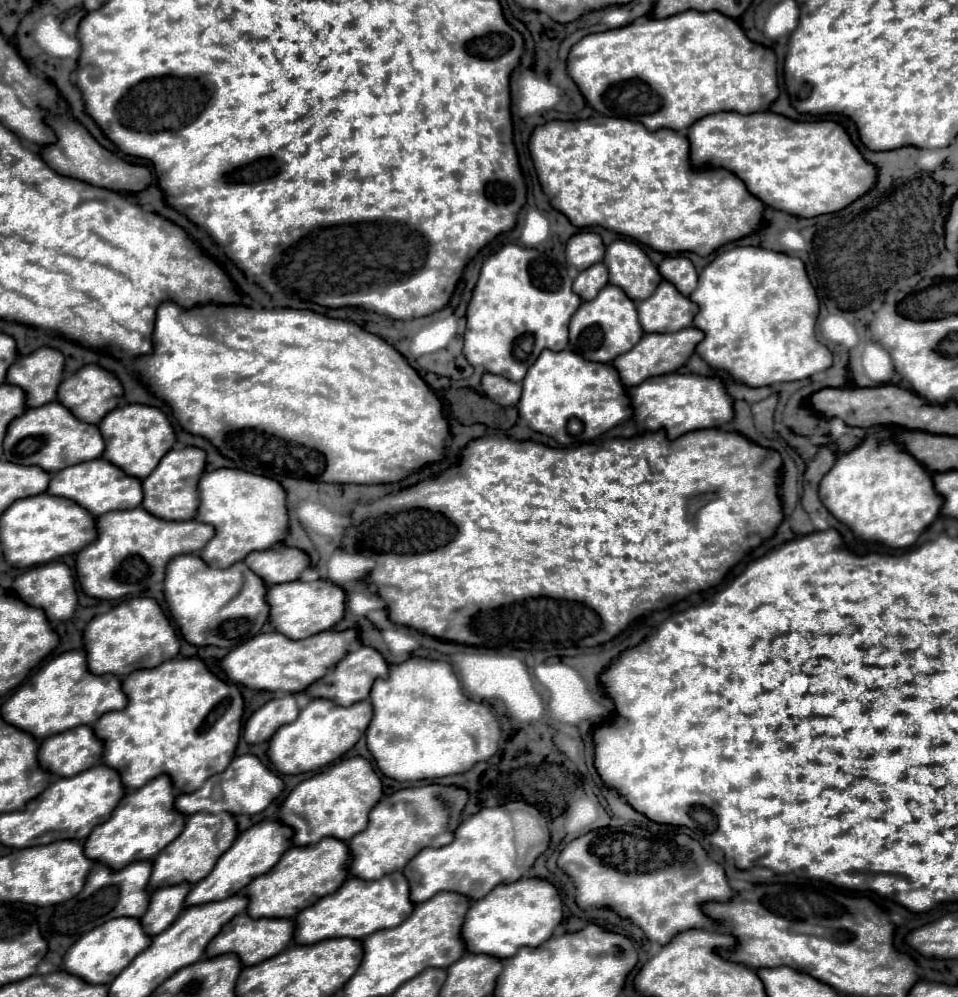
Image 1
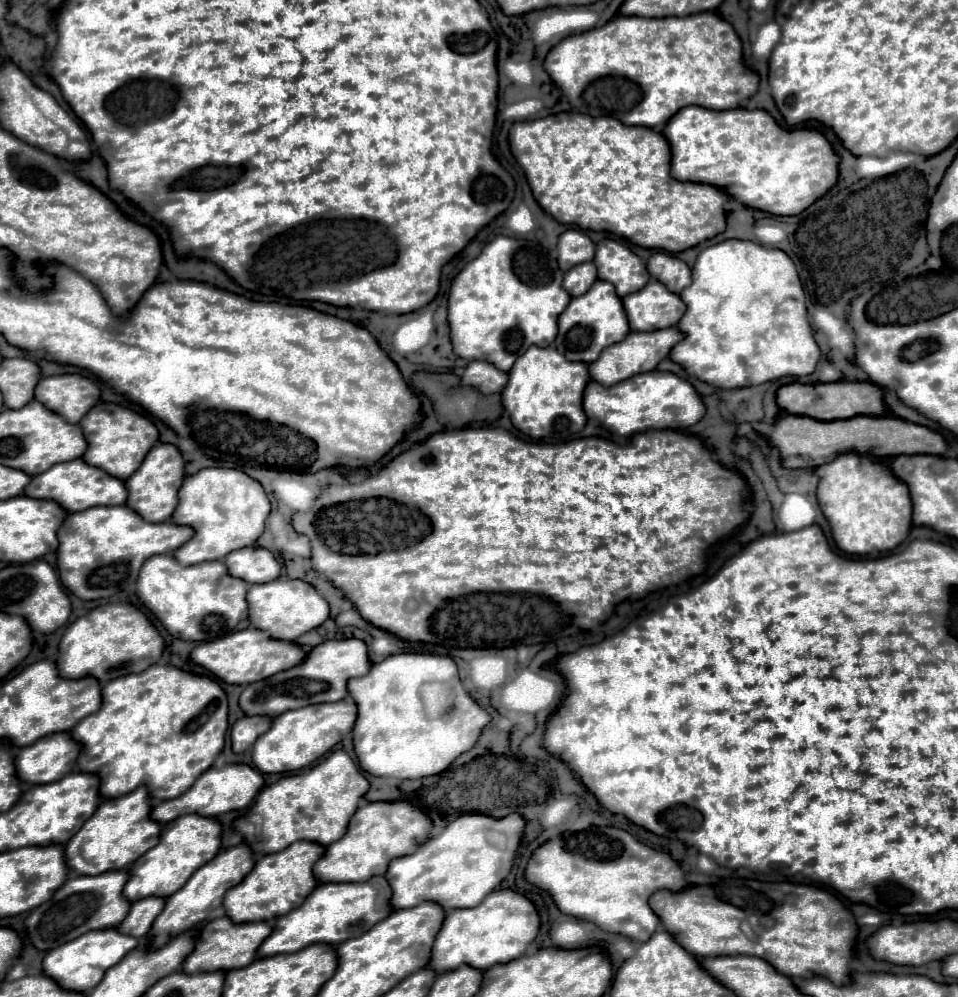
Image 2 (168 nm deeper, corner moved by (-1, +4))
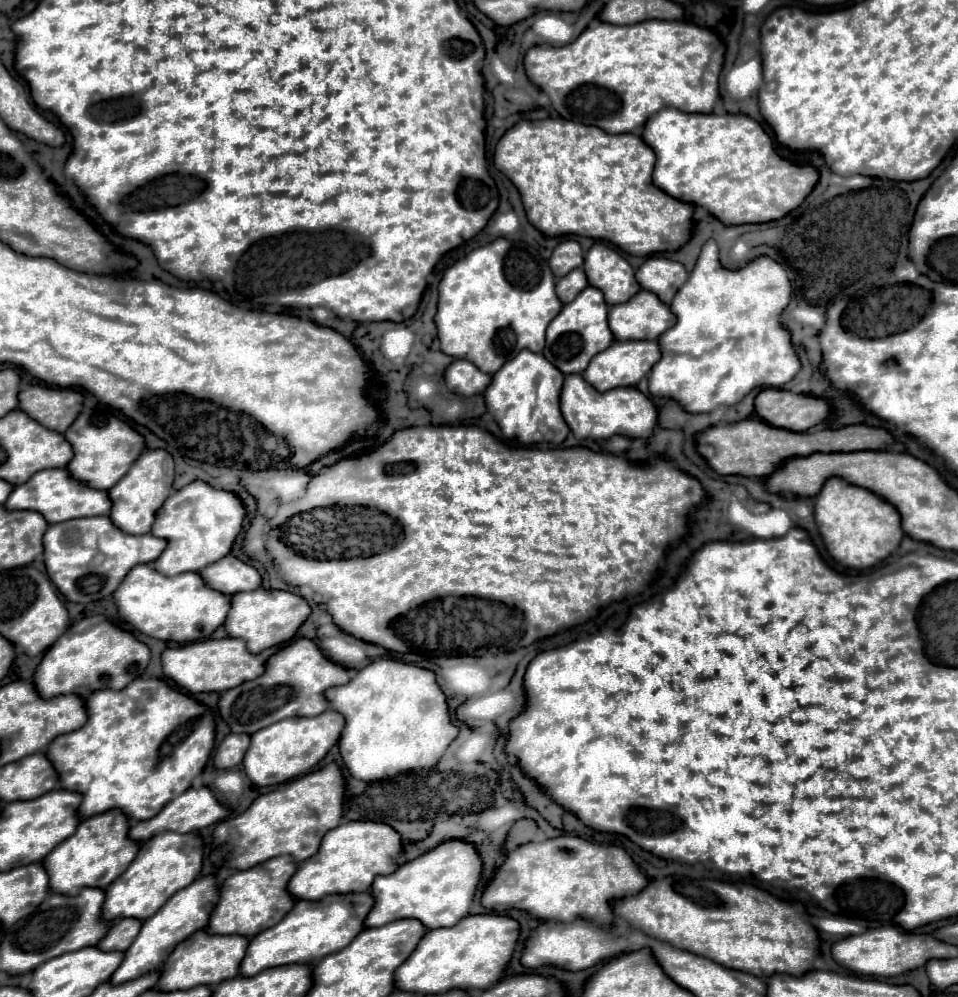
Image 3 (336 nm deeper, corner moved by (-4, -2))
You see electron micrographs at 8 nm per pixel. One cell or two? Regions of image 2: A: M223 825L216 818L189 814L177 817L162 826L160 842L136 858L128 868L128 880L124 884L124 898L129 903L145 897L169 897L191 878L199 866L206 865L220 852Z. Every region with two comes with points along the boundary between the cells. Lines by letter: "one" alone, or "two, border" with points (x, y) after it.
A: one

